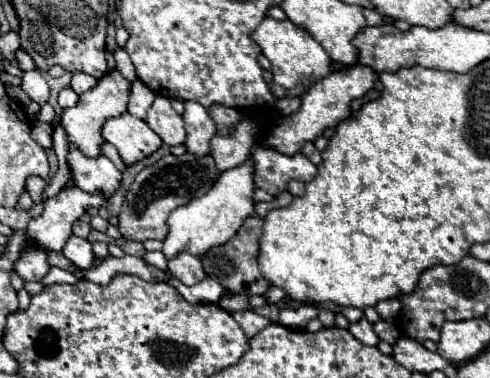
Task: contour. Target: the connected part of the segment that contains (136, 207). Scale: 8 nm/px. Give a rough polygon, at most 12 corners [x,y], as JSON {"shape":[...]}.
{"shape":[[167,155],[125,195],[119,233],[165,239],[169,213],[207,193],[209,155]]}

